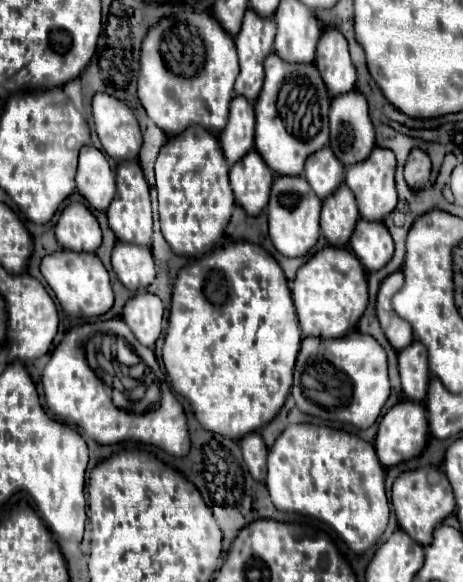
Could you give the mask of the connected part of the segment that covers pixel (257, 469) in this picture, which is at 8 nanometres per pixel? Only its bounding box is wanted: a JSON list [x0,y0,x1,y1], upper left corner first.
[240,432,268,482]

